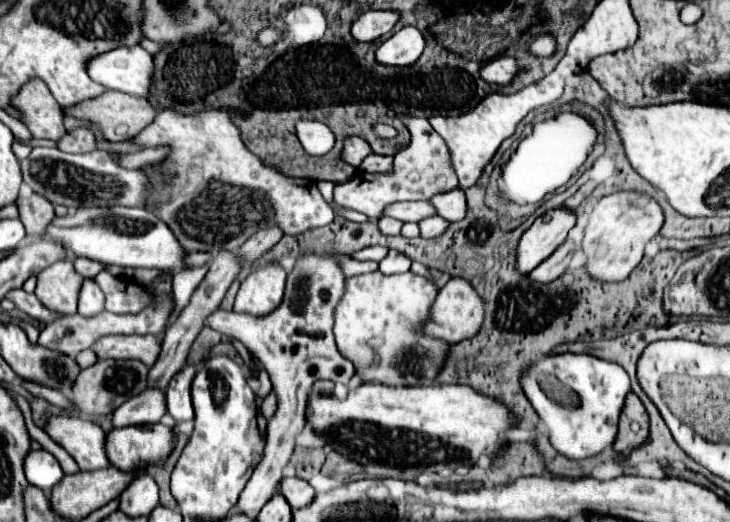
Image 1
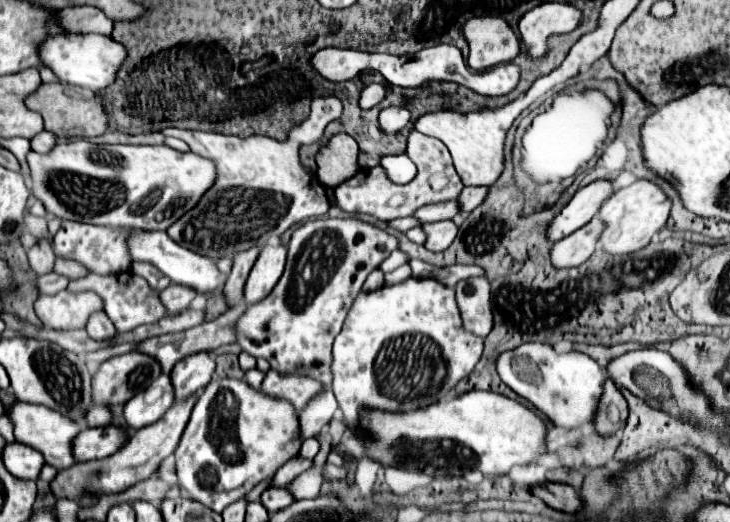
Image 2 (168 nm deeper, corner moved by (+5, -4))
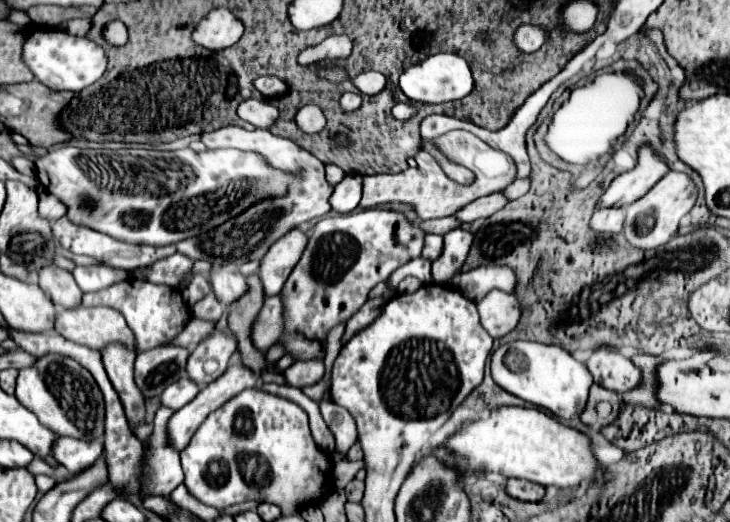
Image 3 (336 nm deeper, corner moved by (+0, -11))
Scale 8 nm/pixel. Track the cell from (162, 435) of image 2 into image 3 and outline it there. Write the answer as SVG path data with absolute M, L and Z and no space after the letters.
M242 363L230 365L224 375L220 375L216 381L212 381L208 387L204 387L190 403L186 403L182 409L178 409L178 411L172 415L172 419L170 419L170 423L168 423L170 445L172 445L176 451L182 451L182 449L190 443L192 435L196 433L196 429L204 423L204 419L206 419L212 411L220 409L228 399L236 397L240 391L250 389L250 387L256 387L256 381L258 381L258 377L256 377L248 367L244 367Z

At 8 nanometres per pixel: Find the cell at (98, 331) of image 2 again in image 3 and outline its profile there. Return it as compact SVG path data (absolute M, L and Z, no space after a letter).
M112 343L102 351L102 363L106 367L106 373L124 403L124 413L130 425L140 425L144 423L146 417L146 407L144 407L144 397L140 395L140 389L134 383L132 375L132 363L134 363L136 353L128 351L120 343Z

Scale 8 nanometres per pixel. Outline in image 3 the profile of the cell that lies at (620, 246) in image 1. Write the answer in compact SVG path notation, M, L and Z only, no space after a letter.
M678 171L666 173L644 197L640 197L632 205L628 205L626 223L624 223L626 239L630 241L630 245L642 247L642 249L660 247L660 245L668 243L674 237L674 233L678 231L680 219L694 207L696 199L698 199L698 189L690 175L678 173Z

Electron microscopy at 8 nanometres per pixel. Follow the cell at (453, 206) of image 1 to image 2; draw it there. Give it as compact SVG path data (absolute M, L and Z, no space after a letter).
M483 186L463 188L463 192L457 196L459 210L461 212L473 212L473 208L477 208L477 204L481 204L485 200L485 194L487 194L487 188L483 188Z

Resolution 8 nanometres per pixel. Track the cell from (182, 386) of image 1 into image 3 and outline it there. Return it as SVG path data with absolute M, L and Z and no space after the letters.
M214 331L210 337L202 339L190 353L186 367L188 377L200 387L206 387L226 371L228 359L236 349L238 343L232 333Z

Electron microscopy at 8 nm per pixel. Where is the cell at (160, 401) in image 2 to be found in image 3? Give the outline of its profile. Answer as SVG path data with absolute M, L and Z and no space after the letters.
M182 377L160 395L160 401L162 401L162 405L166 405L170 409L182 409L188 401L192 401L192 397L198 395L198 391L200 391L200 387L196 387L196 383L192 383L192 379Z

